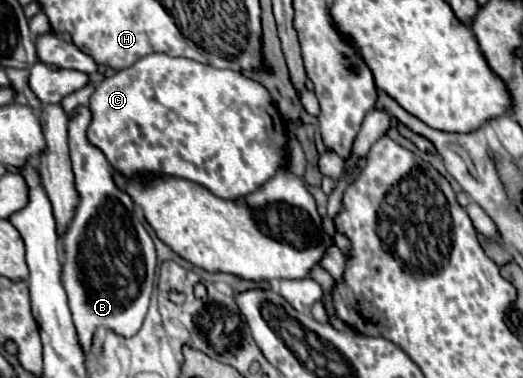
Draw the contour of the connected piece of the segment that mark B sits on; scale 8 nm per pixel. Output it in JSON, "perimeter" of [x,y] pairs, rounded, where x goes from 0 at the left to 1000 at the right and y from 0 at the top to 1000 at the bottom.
{"perimeter":[[[149,283],[134,299],[130,378],[141,489],[153,532],[126,616],[115,627],[119,754],[130,775],[149,907],[164,939],[172,939],[180,881],[199,870],[229,892],[252,892],[264,881],[283,823],[298,717],[298,659],[272,579],[256,563],[252,526],[222,495],[210,431],[164,362],[172,315],[168,283]]]}

